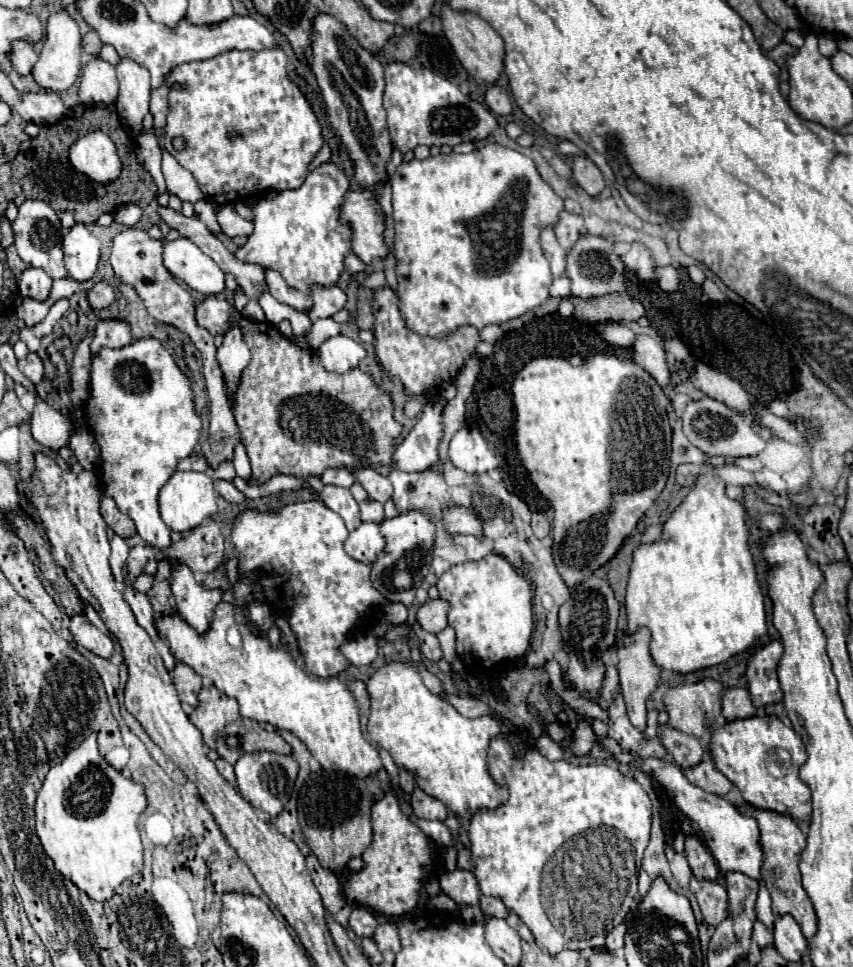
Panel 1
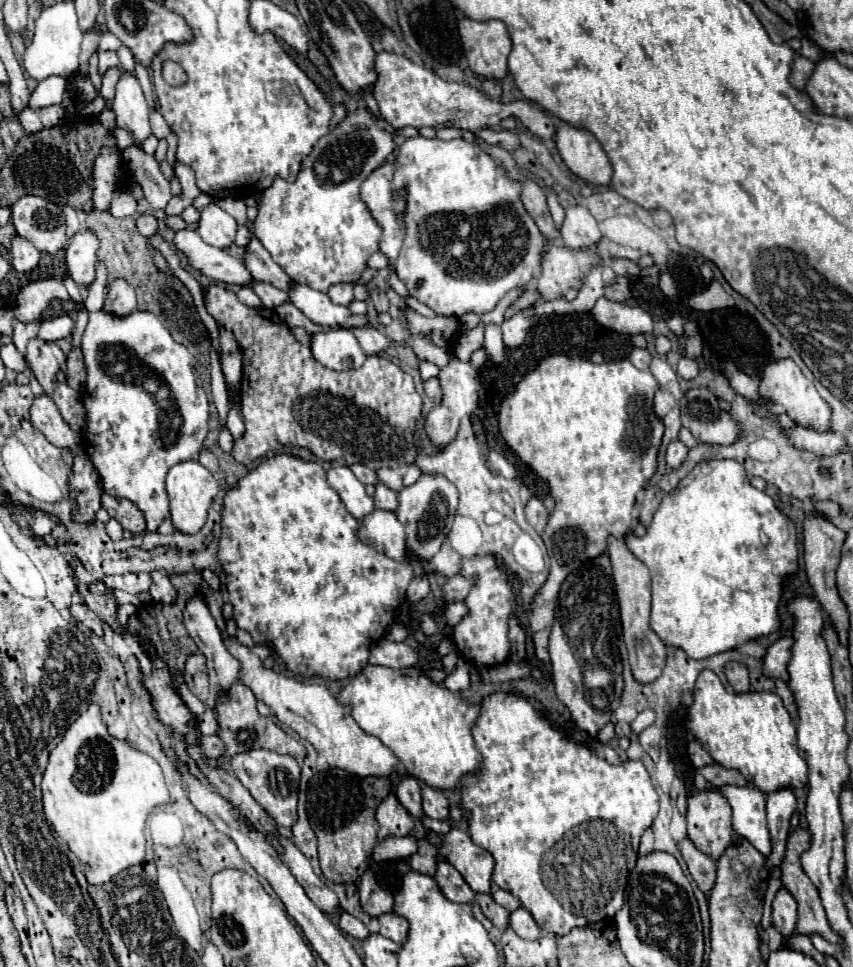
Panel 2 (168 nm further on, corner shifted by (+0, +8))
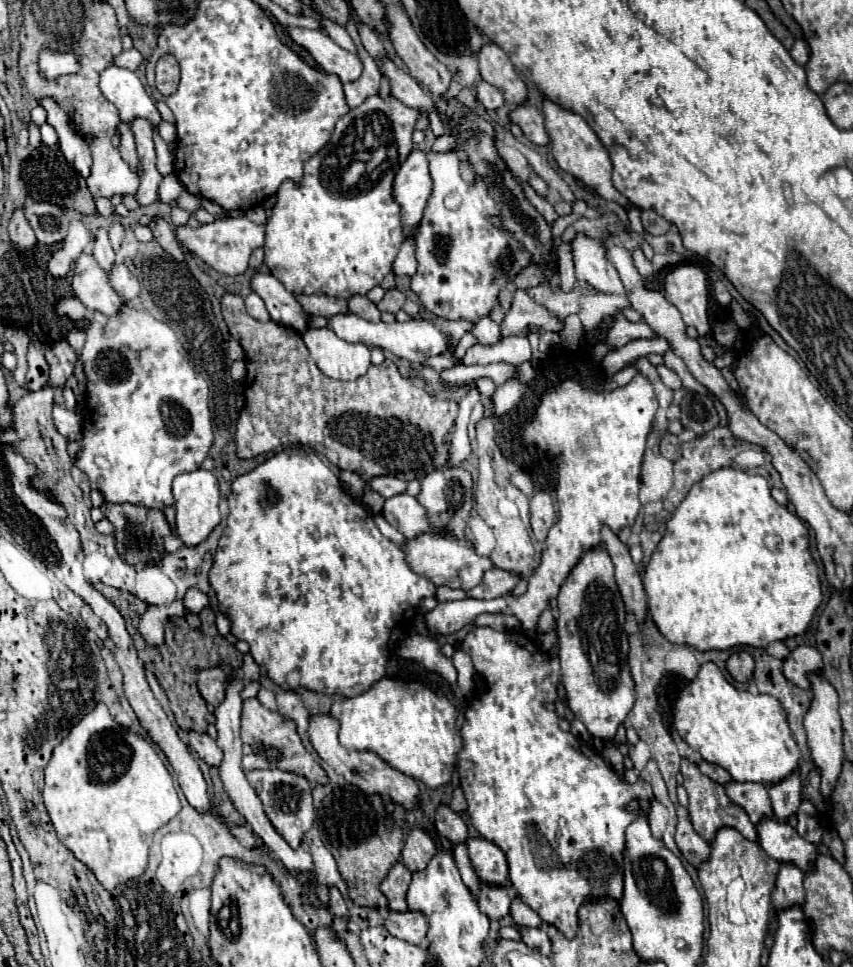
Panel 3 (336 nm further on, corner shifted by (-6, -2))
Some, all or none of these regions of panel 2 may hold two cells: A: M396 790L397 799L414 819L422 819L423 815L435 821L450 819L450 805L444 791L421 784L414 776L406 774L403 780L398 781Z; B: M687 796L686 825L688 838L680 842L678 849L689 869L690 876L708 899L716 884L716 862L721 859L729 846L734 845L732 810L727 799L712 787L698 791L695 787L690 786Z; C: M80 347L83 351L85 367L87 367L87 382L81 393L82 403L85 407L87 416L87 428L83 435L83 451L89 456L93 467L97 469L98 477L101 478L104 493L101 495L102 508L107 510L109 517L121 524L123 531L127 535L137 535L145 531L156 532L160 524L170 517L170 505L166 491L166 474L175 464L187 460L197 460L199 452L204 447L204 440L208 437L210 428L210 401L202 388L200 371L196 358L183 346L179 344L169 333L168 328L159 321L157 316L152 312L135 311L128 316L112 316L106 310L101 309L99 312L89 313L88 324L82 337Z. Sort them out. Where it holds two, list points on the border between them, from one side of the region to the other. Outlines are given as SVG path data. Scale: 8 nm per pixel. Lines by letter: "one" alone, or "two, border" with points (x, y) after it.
A: two, border (421, 784), (419, 786), (419, 793), (421, 809), (424, 814)
B: two, border (688, 836), (688, 839), (715, 863)
C: two, border (104, 493), (128, 499), (142, 514), (146, 530)

